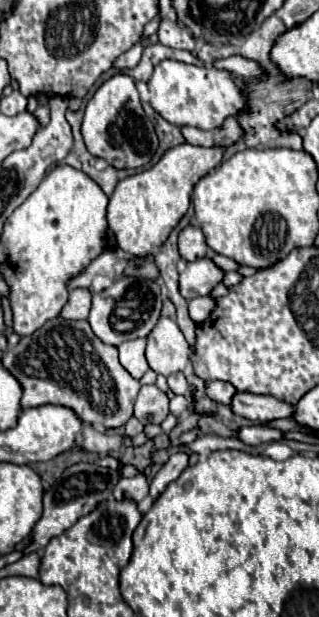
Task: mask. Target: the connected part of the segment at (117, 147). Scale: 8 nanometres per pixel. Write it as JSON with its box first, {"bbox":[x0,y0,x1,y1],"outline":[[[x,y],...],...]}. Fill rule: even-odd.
{"bbox":[81,73,159,169],"outline":[[[117,73],[111,79],[107,79],[89,99],[81,133],[87,151],[95,157],[105,159],[115,169],[139,169],[151,161],[159,147],[153,121],[145,115],[141,107],[135,81],[125,73]]]}

